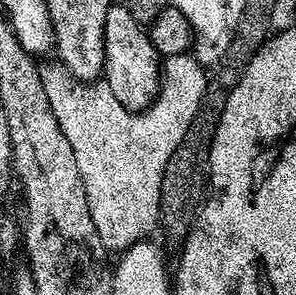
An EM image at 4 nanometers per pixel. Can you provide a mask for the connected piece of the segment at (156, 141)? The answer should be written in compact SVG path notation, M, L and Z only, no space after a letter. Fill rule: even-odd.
M190 53L167 56L163 60L162 81L157 97L145 110L130 111L113 96L105 81L78 80L62 63L54 59L44 59L38 63L40 81L48 96L52 113L64 132L64 137L72 146L76 165L79 166L81 180L84 181L85 197L92 223L107 252L122 253L139 240L147 238L161 222L160 195L163 187L164 169L175 155L183 141L188 127L195 120L196 111L203 101L209 83L205 66Z

